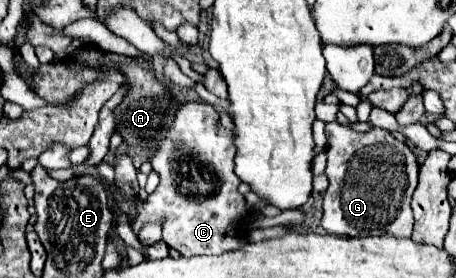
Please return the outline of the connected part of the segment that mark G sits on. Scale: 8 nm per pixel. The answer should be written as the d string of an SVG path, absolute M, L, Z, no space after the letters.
M331 122L325 126L327 134L327 168L325 174L329 178L329 188L323 196L323 218L321 226L329 234L339 236L411 236L413 232L413 216L411 216L411 194L417 186L419 164L409 146L395 140L389 130L373 128L369 132L355 132L347 126Z

